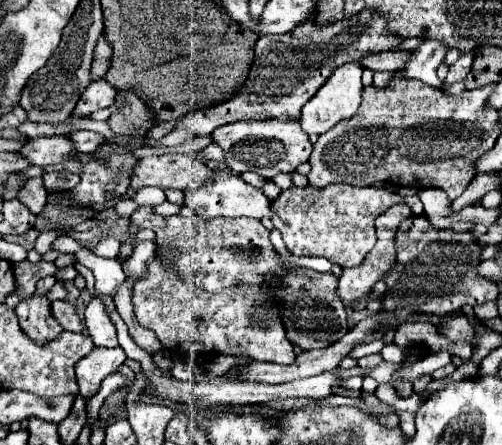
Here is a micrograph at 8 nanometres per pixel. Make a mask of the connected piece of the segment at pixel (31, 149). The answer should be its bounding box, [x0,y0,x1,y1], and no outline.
[18,137,74,167]

